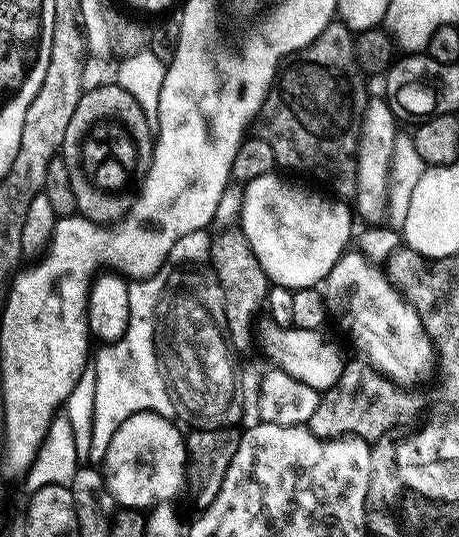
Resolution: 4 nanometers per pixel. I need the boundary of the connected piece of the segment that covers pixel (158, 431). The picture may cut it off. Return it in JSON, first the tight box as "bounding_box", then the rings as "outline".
{"bounding_box":[103,413,187,511],"outline":[[[136,413],[117,428],[115,435],[111,435],[111,443],[107,447],[103,462],[103,476],[109,494],[118,506],[149,511],[156,506],[176,502],[181,489],[183,493],[187,485],[185,437],[172,425],[173,423],[170,418],[160,417],[158,413]]]}

